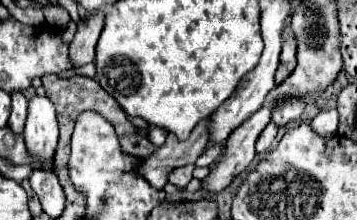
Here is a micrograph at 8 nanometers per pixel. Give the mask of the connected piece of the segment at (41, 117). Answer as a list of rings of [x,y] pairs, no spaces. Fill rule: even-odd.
[[[33,95],[29,99],[27,123],[25,123],[23,135],[25,135],[25,143],[29,147],[29,153],[33,153],[41,161],[53,159],[59,129],[57,129],[55,105],[47,97]]]

